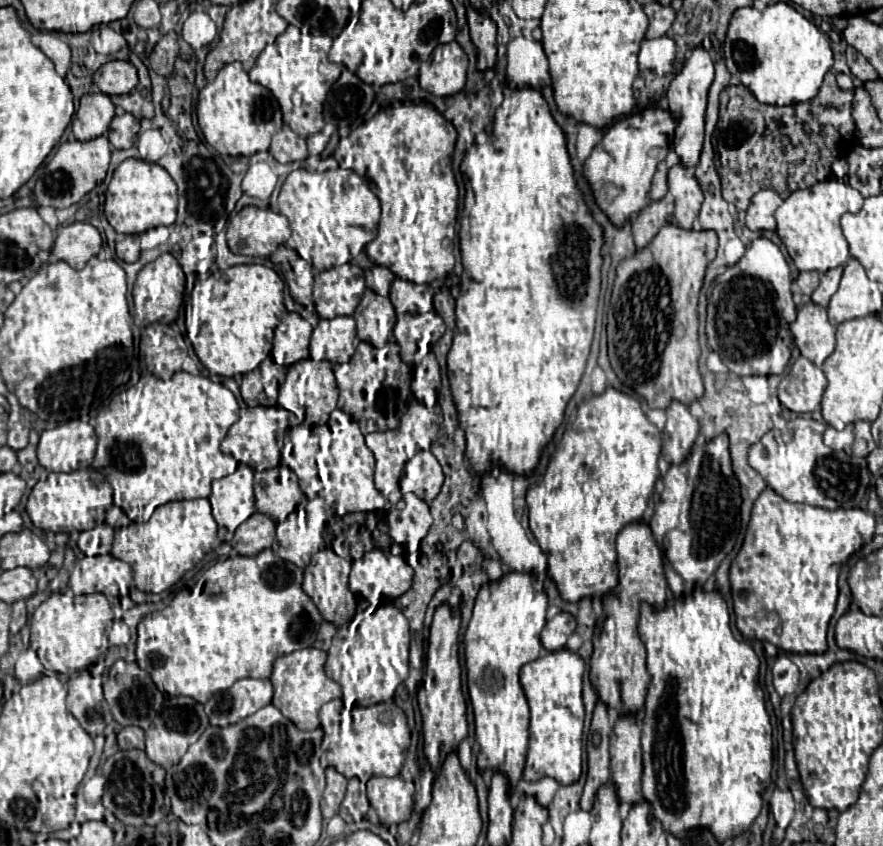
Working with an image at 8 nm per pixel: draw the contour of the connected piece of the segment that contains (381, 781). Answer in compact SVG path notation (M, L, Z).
M372 777L366 784L370 805L376 809L382 825L398 825L410 819L414 805L413 782L396 777Z

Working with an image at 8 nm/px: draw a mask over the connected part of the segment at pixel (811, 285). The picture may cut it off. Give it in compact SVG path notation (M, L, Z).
M804 271L804 273L798 275L796 283L800 285L800 289L802 289L804 295L810 295L818 287L820 277L822 277L822 273L818 273L818 271Z

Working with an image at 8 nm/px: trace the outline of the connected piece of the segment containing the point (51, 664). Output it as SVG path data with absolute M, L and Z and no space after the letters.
M70 591L52 593L30 617L30 648L36 652L45 670L76 673L104 657L108 649L108 631L112 627L112 617L112 607L101 593L81 596L74 596Z

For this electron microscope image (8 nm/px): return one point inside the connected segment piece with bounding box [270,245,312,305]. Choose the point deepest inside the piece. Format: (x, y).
(294, 269)

